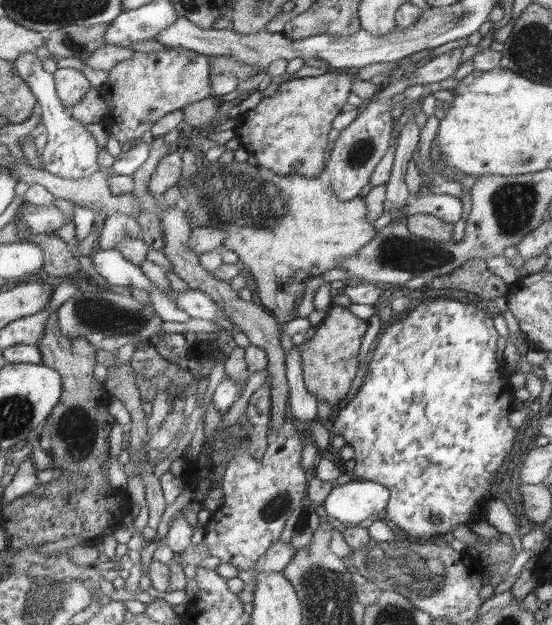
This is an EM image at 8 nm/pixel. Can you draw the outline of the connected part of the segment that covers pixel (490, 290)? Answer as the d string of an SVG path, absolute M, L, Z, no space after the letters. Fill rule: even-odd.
M470 259L452 272L437 276L426 288L456 288L489 301L506 296L509 292L509 284L492 274L482 259Z

